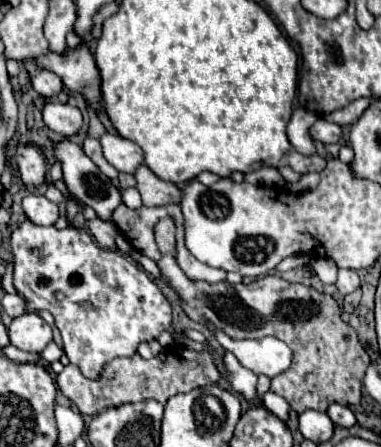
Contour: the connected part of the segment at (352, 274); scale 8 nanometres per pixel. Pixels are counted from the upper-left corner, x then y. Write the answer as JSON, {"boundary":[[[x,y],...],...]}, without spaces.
{"boundary":[[[340,269],[336,287],[338,287],[338,291],[340,291],[342,295],[348,295],[348,293],[356,291],[356,289],[360,287],[360,279],[358,279],[356,271],[352,271],[352,269]]]}

